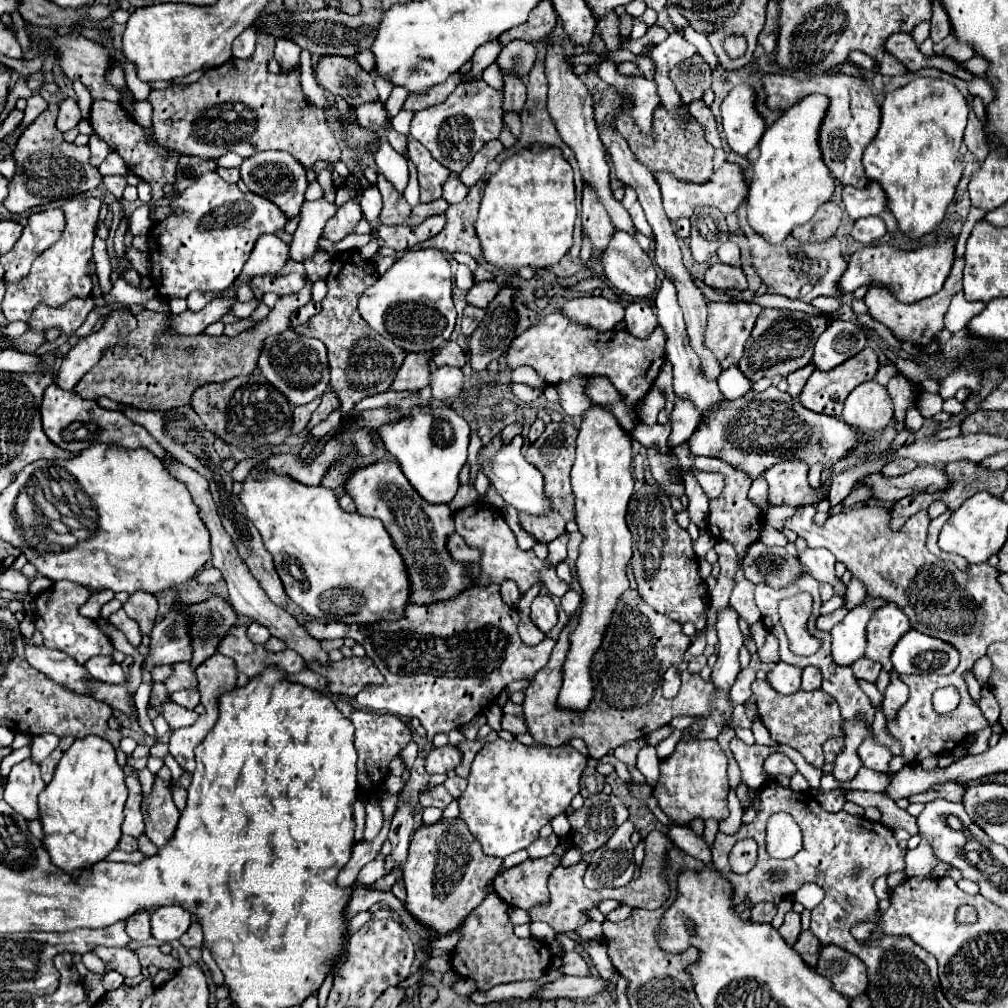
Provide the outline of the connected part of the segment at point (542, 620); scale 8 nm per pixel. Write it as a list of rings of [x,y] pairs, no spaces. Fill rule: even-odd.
[[[537,596],[531,604],[531,620],[545,634],[557,624],[557,612],[559,608],[551,596]]]

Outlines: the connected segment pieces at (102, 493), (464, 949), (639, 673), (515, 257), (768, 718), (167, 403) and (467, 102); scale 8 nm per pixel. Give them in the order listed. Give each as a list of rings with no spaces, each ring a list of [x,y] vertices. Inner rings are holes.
[[[95,444],[83,450],[73,460],[63,460],[63,468],[75,476],[83,492],[93,500],[99,516],[101,516],[101,532],[93,536],[93,540],[85,540],[75,544],[65,552],[47,552],[41,554],[33,548],[25,548],[25,556],[29,562],[37,566],[37,570],[51,580],[71,580],[75,584],[87,586],[91,590],[113,590],[113,592],[129,592],[135,594],[139,590],[157,594],[169,590],[173,586],[185,584],[191,580],[211,558],[209,530],[199,516],[199,506],[193,502],[185,484],[177,482],[169,472],[165,472],[163,462],[153,456],[145,448],[125,450],[117,446]]]
[[[491,892],[465,918],[461,928],[455,930],[461,934],[461,940],[451,952],[451,968],[463,978],[473,978],[477,990],[489,990],[497,984],[517,980],[537,980],[553,960],[553,954],[545,942],[533,938],[517,938],[513,934],[513,924],[507,908],[509,906],[495,892]]]
[[[627,590],[621,600],[617,602],[617,608],[613,612],[611,624],[607,626],[605,634],[603,634],[603,642],[601,648],[595,652],[593,662],[591,662],[591,680],[593,680],[593,700],[591,704],[583,710],[569,710],[569,708],[561,708],[557,704],[557,696],[561,690],[561,670],[567,658],[567,652],[571,648],[571,640],[569,634],[577,628],[577,612],[569,618],[567,626],[561,630],[559,640],[553,648],[551,660],[547,662],[547,666],[535,674],[533,682],[529,684],[529,688],[525,690],[525,702],[523,702],[523,712],[525,712],[525,720],[527,720],[527,728],[529,734],[545,744],[545,746],[561,746],[571,738],[581,738],[587,748],[589,748],[589,756],[599,760],[603,758],[609,750],[615,750],[617,746],[629,742],[629,740],[637,740],[637,738],[647,738],[651,732],[655,732],[657,728],[669,724],[675,716],[705,716],[711,712],[711,700],[715,694],[713,684],[707,684],[699,678],[699,674],[691,676],[687,672],[687,664],[683,662],[683,652],[689,648],[689,644],[693,642],[691,636],[685,636],[681,630],[681,624],[669,620],[667,616],[661,616],[659,612],[655,612],[649,604],[645,604],[639,594],[635,590]],[[675,666],[679,670],[681,676],[681,690],[675,698],[667,700],[663,698],[661,692],[661,684],[663,684],[663,674],[667,668]]]
[[[525,148],[501,162],[501,168],[485,182],[479,216],[475,222],[477,236],[485,260],[505,272],[515,272],[519,266],[549,268],[557,264],[573,246],[573,222],[575,222],[575,184],[573,168],[565,160],[561,148]]]
[[[753,682],[751,690],[757,698],[757,712],[765,728],[775,742],[787,744],[803,754],[803,758],[813,766],[823,766],[823,742],[831,736],[841,736],[841,712],[833,696],[823,690],[797,690],[793,694],[779,694],[769,682]]]
[[[317,252],[311,260],[305,262],[307,270],[307,282],[305,288],[291,296],[281,296],[275,308],[269,312],[265,320],[259,322],[259,326],[253,326],[239,336],[181,336],[181,340],[165,340],[161,346],[153,346],[153,340],[157,338],[157,332],[161,332],[161,324],[165,324],[165,316],[169,314],[157,314],[157,312],[141,312],[137,314],[137,328],[129,332],[125,340],[109,348],[105,354],[121,354],[121,356],[103,356],[99,364],[95,364],[75,386],[75,392],[83,398],[101,398],[107,396],[111,400],[131,404],[141,410],[171,410],[177,406],[189,404],[189,398],[195,388],[209,382],[225,382],[235,376],[249,376],[257,368],[257,360],[263,350],[263,342],[271,334],[281,334],[291,324],[291,314],[299,306],[305,306],[311,302],[311,288],[317,280],[325,278],[325,272],[321,264],[331,264],[331,256]],[[181,356],[181,358],[179,358]],[[115,358],[115,360],[107,360]]]
[[[463,80],[445,102],[415,112],[411,122],[411,136],[419,140],[447,170],[459,174],[485,142],[499,138],[501,126],[503,90],[495,90],[483,80]]]

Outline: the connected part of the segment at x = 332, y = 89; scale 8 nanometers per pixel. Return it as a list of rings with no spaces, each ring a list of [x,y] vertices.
[[[323,56],[315,66],[315,78],[325,92],[343,96],[349,106],[377,100],[371,74],[367,74],[353,58]]]

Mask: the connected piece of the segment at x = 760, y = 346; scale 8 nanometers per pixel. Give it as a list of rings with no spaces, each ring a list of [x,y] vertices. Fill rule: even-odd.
[[[765,308],[755,322],[749,342],[745,344],[745,356],[741,358],[739,368],[745,376],[749,376],[751,382],[759,378],[789,376],[791,372],[811,364],[813,344],[817,342],[817,336],[825,332],[825,328],[827,328],[827,320],[823,316],[811,316],[807,312],[797,312],[797,310]]]

